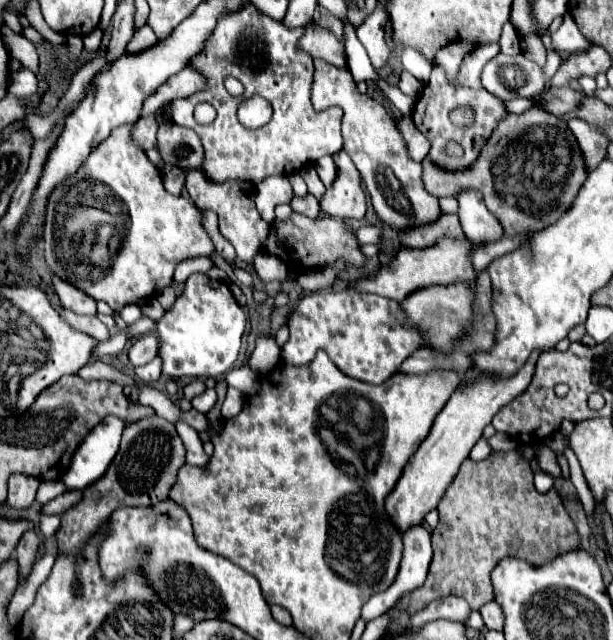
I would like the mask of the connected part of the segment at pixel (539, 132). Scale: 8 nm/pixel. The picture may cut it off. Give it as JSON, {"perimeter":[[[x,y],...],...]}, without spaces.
{"perimeter":[[[531,108],[521,116],[505,116],[503,120],[499,120],[495,132],[481,148],[481,156],[475,160],[471,168],[467,168],[467,172],[443,172],[441,168],[435,168],[431,160],[427,158],[423,160],[423,182],[427,192],[441,198],[441,196],[453,196],[457,190],[463,188],[477,188],[483,194],[487,210],[499,218],[505,236],[509,238],[523,232],[537,232],[545,226],[555,224],[557,218],[561,218],[571,208],[585,178],[587,178],[587,170],[575,136],[571,134],[565,122],[547,116],[539,108]]]}

